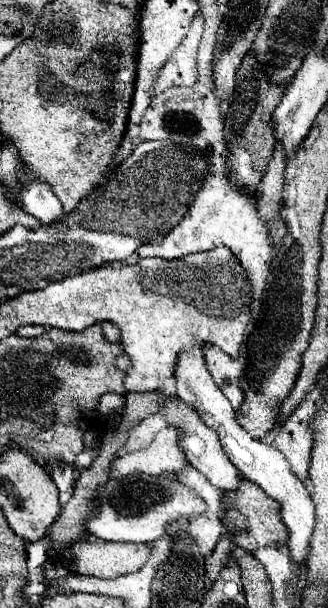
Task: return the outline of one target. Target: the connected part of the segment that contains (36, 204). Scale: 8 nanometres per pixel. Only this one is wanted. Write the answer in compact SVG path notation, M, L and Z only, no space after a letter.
M44 182L28 184L24 192L18 192L18 198L20 206L44 226L58 226L64 218L64 208L60 206L60 200Z

